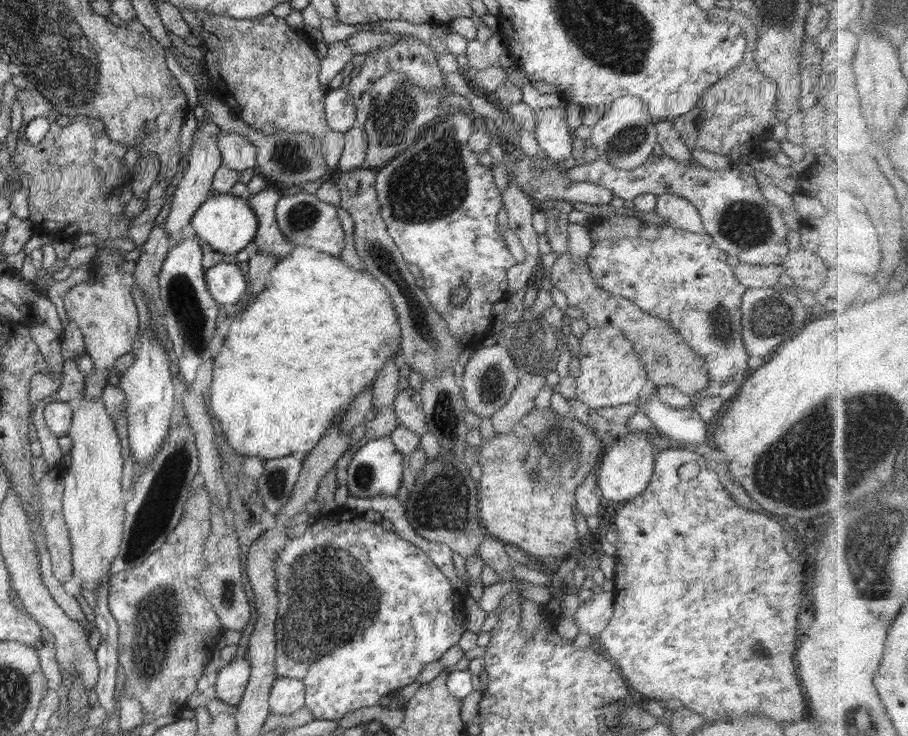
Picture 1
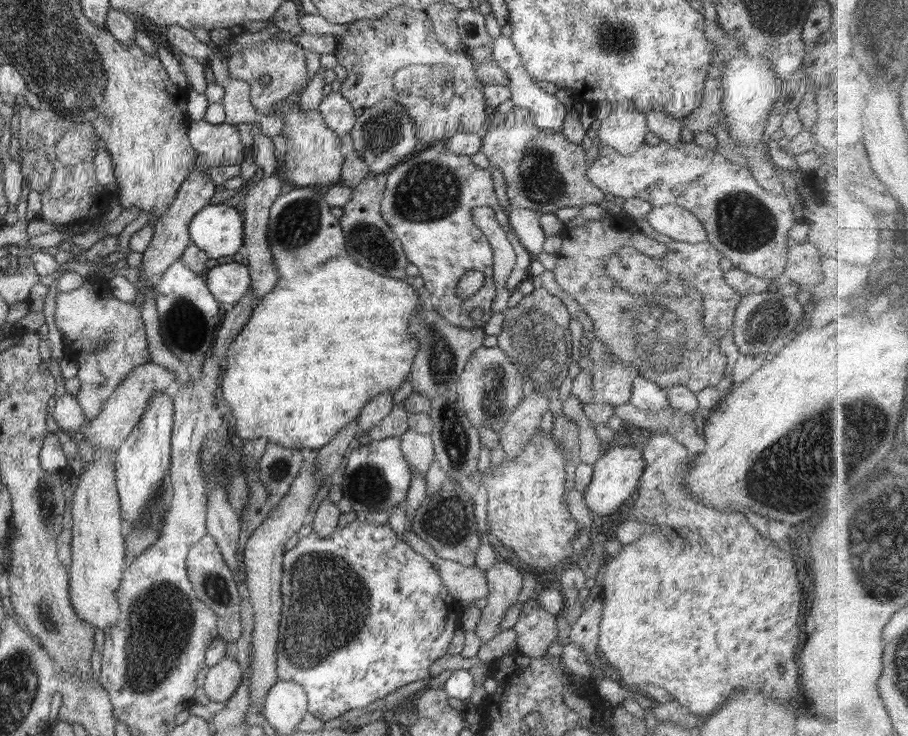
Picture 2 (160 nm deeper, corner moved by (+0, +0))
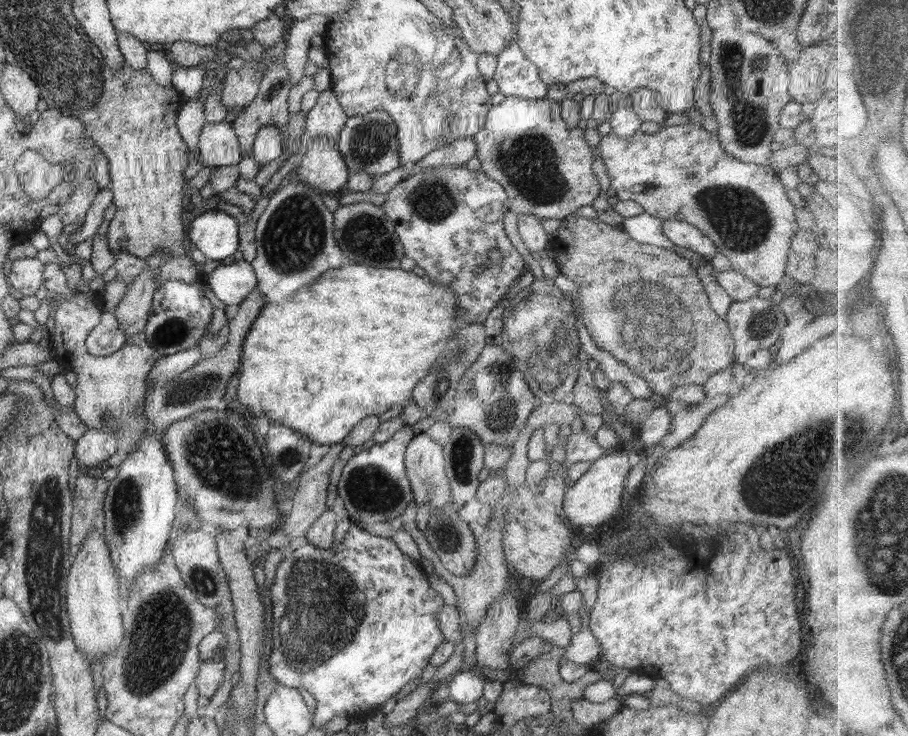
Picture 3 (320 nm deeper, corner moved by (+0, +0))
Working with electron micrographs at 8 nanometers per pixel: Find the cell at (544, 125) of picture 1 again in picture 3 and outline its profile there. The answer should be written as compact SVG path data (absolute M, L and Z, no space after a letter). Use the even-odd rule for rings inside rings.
M514 39L510 40L510 45L498 55L493 79L499 91L506 97L548 99L546 91L549 86L539 78L536 66L524 55Z

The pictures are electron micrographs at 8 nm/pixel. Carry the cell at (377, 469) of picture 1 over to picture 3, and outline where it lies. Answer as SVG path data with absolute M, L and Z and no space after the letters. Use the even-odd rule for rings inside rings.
M412 425L401 426L388 442L376 443L368 450L353 455L342 469L341 479L337 485L337 495L345 502L349 517L358 517L363 523L392 521L401 517L408 504L413 500L413 492L405 469L405 452L407 444L416 436Z

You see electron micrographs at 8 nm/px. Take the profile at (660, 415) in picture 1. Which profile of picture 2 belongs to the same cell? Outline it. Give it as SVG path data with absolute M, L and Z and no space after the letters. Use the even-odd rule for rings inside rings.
M637 374L632 381L629 402L649 413L657 413L666 407L674 409L668 402L667 390L640 374Z

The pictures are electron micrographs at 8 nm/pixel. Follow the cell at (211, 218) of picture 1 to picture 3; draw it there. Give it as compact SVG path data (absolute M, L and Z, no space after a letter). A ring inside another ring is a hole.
M197 211L188 230L188 245L196 246L207 259L221 261L239 248L239 224L224 211Z

